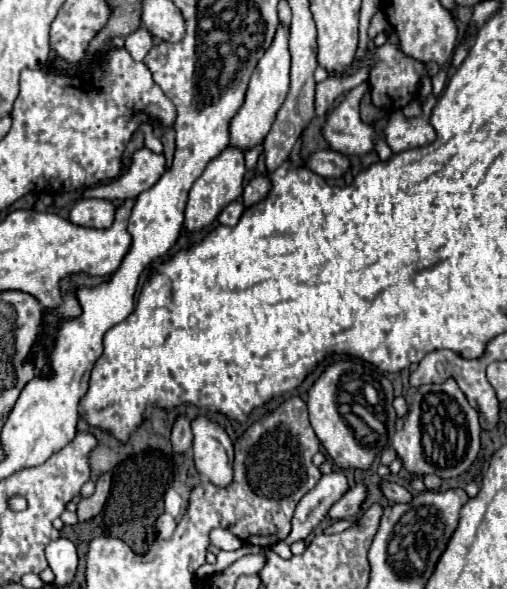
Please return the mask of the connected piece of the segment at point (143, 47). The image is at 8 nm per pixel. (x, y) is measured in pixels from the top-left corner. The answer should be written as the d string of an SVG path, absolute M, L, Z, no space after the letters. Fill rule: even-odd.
M140 28L124 38L124 48L130 52L134 60L144 60L148 50L152 48L152 34L146 28Z

